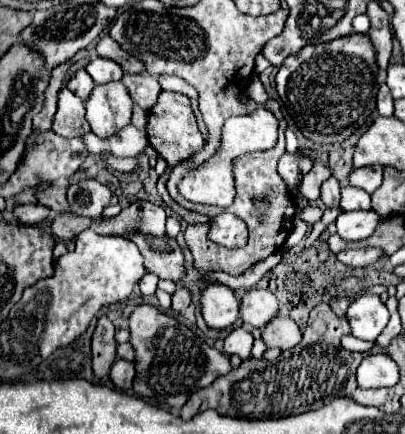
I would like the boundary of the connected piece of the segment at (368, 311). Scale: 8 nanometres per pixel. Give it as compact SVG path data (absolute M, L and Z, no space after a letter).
M362 296L348 308L348 322L352 334L360 340L376 340L388 324L388 308L380 302L380 296Z

